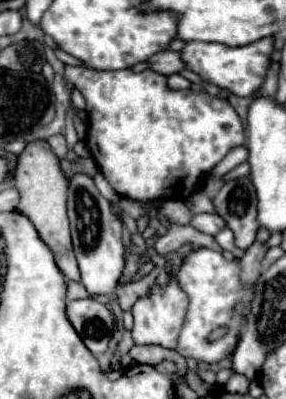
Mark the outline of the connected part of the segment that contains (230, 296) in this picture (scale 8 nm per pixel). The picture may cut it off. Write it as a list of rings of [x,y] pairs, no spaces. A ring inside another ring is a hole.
[[[199,247],[197,251],[189,253],[179,269],[177,275],[179,287],[187,293],[189,297],[189,307],[185,315],[185,323],[181,327],[177,351],[183,357],[193,357],[203,363],[219,363],[221,359],[229,357],[239,341],[239,331],[245,323],[245,315],[237,311],[239,305],[249,307],[253,299],[253,287],[245,285],[241,281],[241,267],[239,259],[225,259],[221,253]],[[219,327],[227,327],[225,335],[215,341],[207,341],[207,337],[217,331]]]

